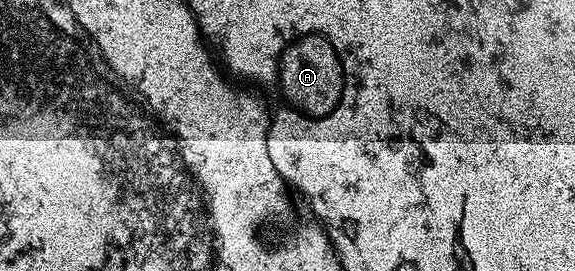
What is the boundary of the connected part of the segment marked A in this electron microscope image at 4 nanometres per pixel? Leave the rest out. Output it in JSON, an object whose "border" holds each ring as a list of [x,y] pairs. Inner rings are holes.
{"border":[[[305,35],[290,43],[279,60],[278,85],[289,105],[302,115],[321,119],[341,103],[345,74],[337,51],[321,35]]]}

